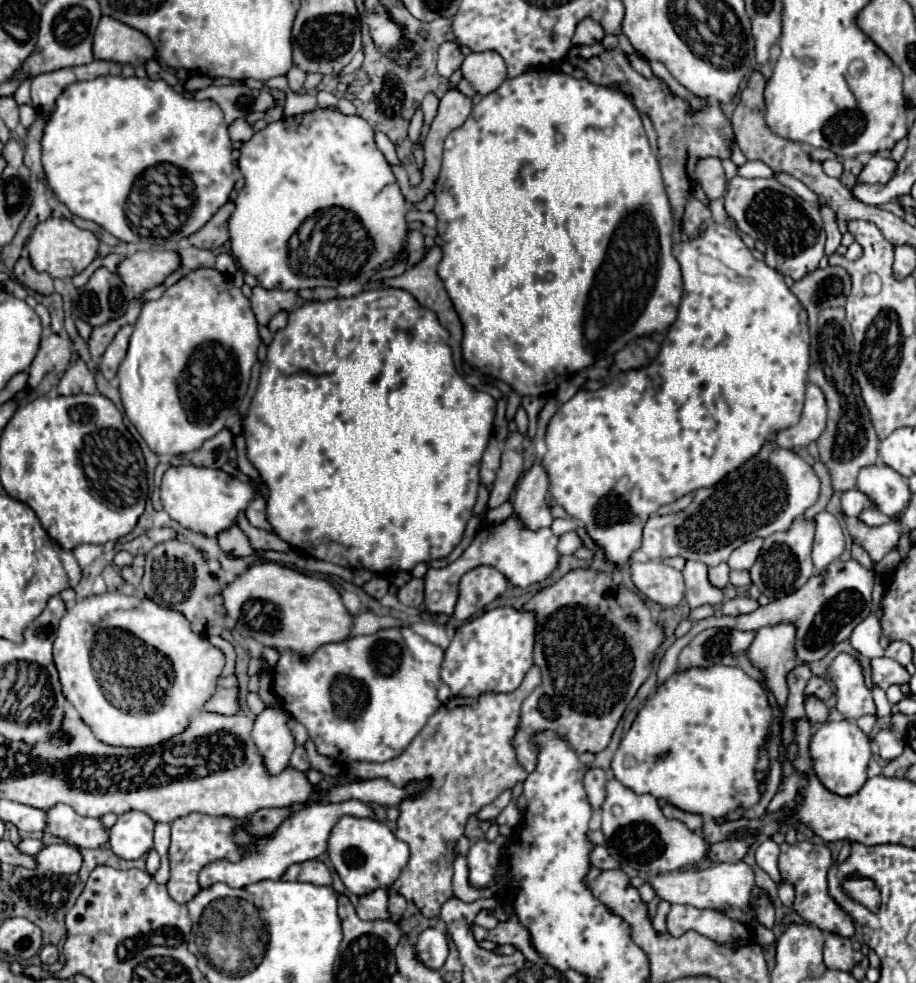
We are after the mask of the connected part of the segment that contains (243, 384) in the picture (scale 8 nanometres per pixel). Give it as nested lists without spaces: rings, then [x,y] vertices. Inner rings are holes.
[[[197,268],[167,288],[159,300],[147,302],[135,324],[127,356],[117,372],[125,414],[147,446],[159,456],[173,456],[193,452],[193,448],[199,448],[205,440],[221,432],[229,418],[237,414],[247,394],[259,342],[257,320],[249,300],[217,270]]]

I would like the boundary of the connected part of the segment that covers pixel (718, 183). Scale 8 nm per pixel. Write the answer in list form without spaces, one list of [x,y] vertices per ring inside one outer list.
[[[717,158],[699,160],[697,168],[695,168],[695,180],[703,188],[703,192],[707,194],[709,200],[721,198],[727,190],[725,172],[723,172],[723,166],[721,166],[721,160],[717,160]]]

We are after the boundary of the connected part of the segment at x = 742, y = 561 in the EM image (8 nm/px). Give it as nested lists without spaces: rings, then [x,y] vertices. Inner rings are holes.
[[[755,538],[755,540],[749,540],[745,544],[741,544],[729,558],[729,566],[733,570],[747,570],[753,566],[753,562],[757,560],[759,556],[759,550],[763,546],[763,538]]]

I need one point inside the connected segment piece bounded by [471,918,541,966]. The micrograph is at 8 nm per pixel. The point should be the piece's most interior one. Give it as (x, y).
(511, 932)

